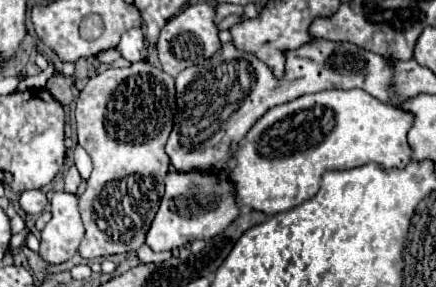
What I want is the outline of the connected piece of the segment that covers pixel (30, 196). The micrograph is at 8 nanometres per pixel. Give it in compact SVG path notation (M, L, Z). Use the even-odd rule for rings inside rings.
M25 190L19 198L19 206L25 214L41 214L47 206L47 196L43 190Z

